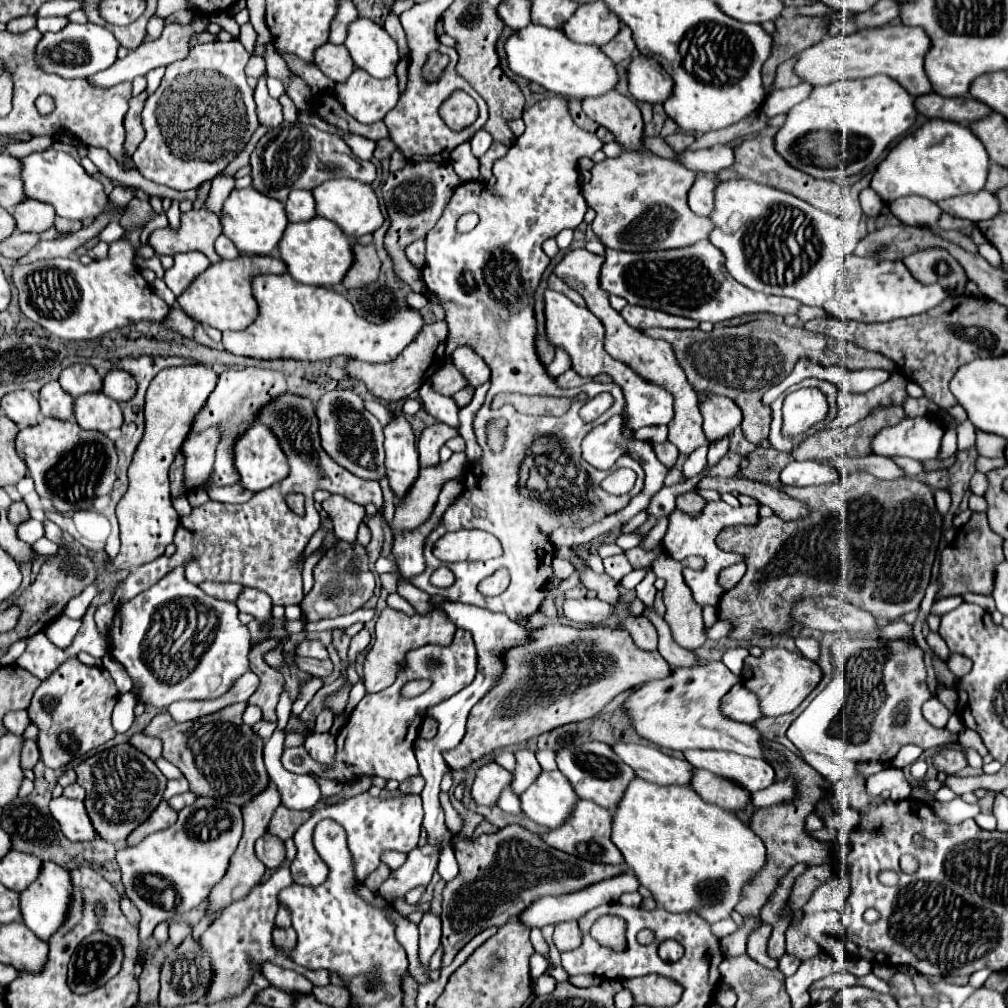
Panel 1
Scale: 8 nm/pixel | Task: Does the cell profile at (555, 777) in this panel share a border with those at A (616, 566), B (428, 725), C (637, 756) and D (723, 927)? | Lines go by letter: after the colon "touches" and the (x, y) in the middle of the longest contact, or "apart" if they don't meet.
A: apart
B: apart
C: apart
D: apart

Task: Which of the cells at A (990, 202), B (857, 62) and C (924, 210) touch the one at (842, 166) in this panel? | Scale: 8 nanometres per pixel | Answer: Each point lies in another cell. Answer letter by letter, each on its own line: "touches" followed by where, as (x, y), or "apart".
A: apart
B: touches (869, 76)
C: apart

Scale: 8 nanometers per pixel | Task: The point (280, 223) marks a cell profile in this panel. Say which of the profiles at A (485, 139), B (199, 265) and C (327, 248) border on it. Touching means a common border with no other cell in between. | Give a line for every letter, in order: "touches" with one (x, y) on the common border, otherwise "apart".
A: apart
B: apart
C: touches (281, 237)

